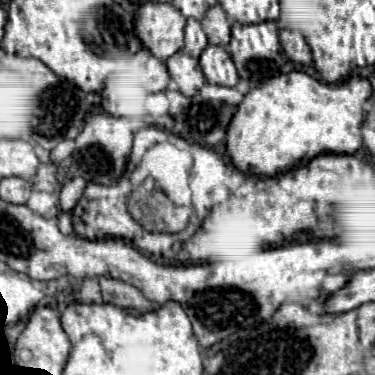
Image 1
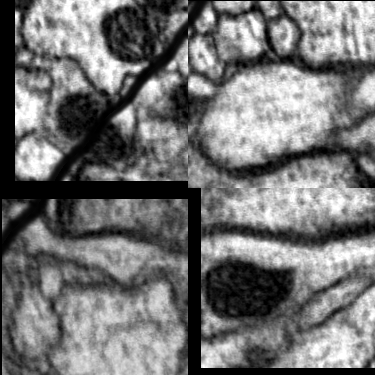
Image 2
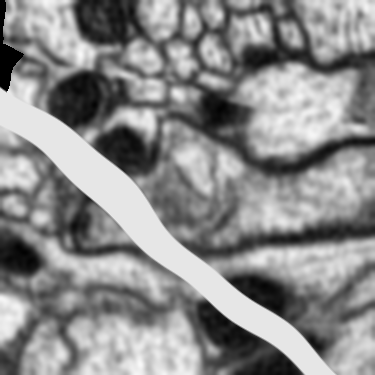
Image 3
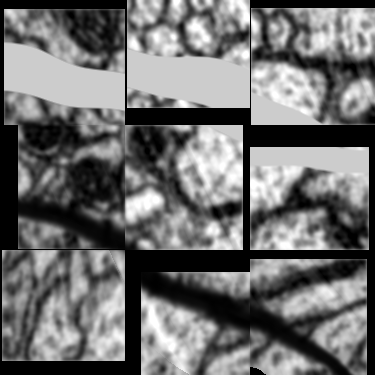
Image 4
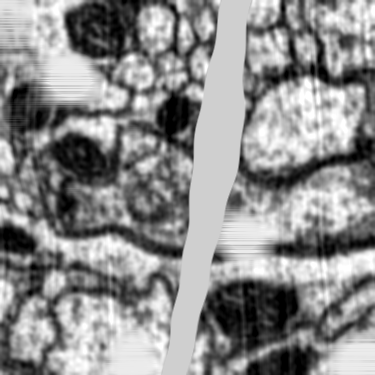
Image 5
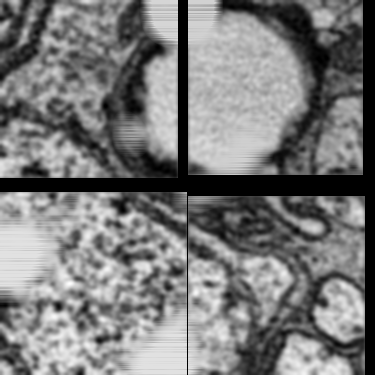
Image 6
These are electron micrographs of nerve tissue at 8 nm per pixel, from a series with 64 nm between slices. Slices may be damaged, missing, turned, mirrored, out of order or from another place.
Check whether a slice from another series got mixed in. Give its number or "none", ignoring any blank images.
6

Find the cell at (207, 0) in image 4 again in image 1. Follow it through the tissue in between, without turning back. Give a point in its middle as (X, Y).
(216, 25)

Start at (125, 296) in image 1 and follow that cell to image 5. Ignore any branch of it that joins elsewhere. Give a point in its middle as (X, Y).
(79, 278)

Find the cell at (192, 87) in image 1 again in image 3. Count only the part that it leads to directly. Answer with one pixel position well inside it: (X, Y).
(183, 56)

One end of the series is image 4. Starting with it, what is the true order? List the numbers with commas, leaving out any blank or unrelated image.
4, 2, 5, 3, 1

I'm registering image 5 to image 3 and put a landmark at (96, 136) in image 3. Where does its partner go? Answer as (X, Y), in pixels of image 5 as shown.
(47, 144)

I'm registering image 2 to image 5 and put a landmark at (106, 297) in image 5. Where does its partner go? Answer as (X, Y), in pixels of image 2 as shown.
(105, 298)

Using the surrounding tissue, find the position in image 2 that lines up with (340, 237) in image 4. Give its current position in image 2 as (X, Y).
(365, 187)

